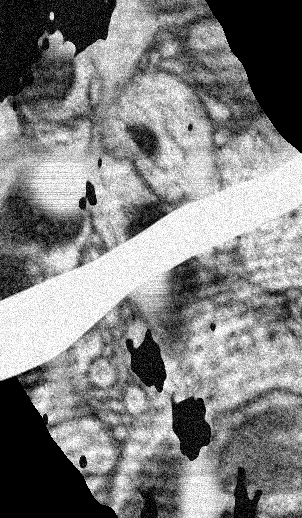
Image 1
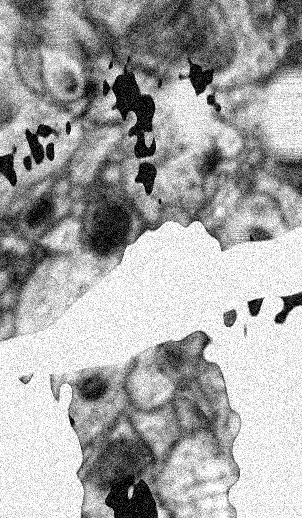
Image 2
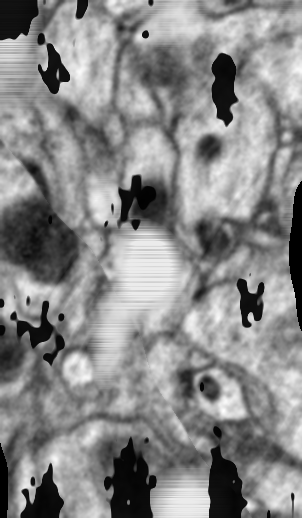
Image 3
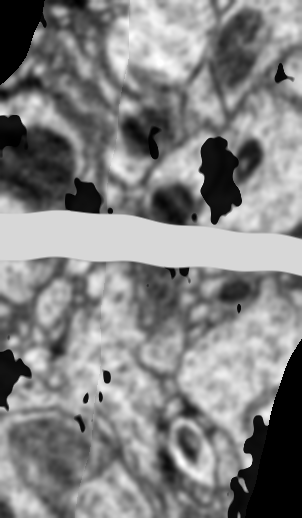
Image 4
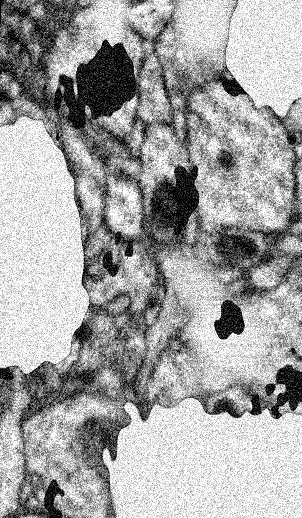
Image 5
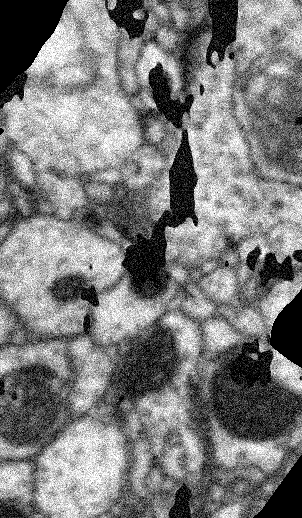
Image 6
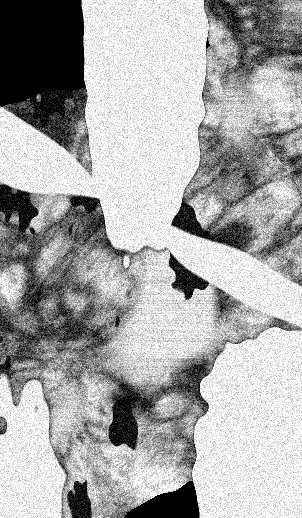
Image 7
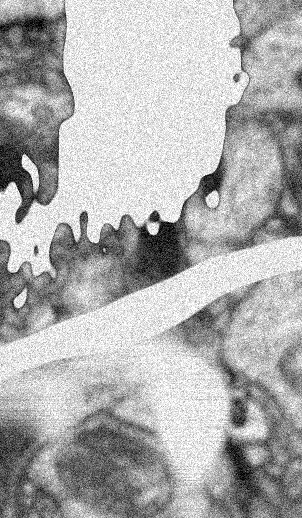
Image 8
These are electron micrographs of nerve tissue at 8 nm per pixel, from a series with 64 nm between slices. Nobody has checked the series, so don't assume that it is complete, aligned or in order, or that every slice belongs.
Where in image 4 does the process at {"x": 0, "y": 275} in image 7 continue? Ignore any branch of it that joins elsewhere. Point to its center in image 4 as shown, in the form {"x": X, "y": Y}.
{"x": 39, "y": 359}

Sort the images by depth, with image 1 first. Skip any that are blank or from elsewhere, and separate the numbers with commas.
1, 8, 6, 4, 2, 3, 5, 7

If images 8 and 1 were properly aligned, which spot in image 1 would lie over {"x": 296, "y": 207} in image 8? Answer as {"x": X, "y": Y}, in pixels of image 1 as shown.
{"x": 226, "y": 108}

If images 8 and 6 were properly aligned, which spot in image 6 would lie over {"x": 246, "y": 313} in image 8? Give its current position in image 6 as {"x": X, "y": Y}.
{"x": 82, "y": 156}

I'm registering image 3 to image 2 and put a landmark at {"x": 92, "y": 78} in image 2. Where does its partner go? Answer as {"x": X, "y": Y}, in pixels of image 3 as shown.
{"x": 183, "y": 396}

